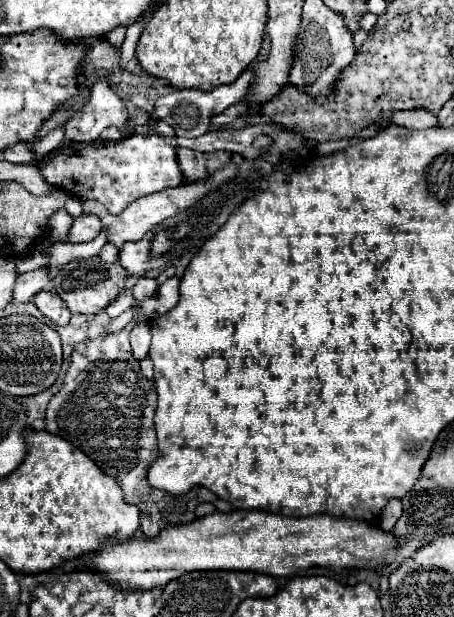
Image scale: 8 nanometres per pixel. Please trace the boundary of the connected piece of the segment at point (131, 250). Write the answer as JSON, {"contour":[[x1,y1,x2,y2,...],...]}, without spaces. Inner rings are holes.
{"contour":[[149,231,141,241,125,243,125,247,121,247,119,263,129,271,129,275,141,275,145,271,159,269,165,263,163,257,161,259,153,257,151,253,153,241,155,241,155,231]]}

